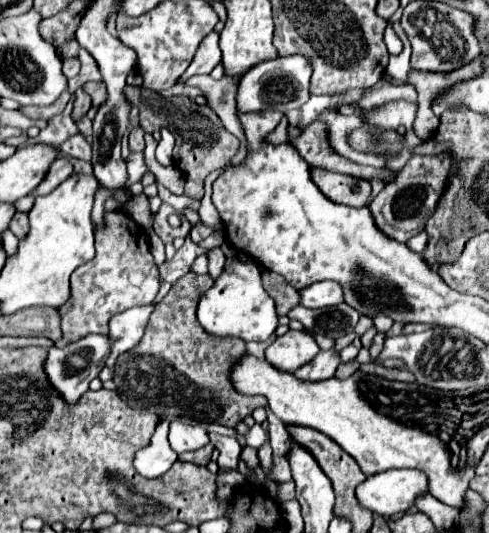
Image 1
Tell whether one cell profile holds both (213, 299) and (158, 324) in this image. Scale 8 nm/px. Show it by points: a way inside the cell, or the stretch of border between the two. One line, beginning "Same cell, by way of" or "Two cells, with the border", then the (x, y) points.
Two cells, with the border (214, 280), (213, 286), (200, 298), (196, 310), (196, 316), (199, 320), (200, 326), (209, 335), (218, 338), (232, 337), (246, 342)

